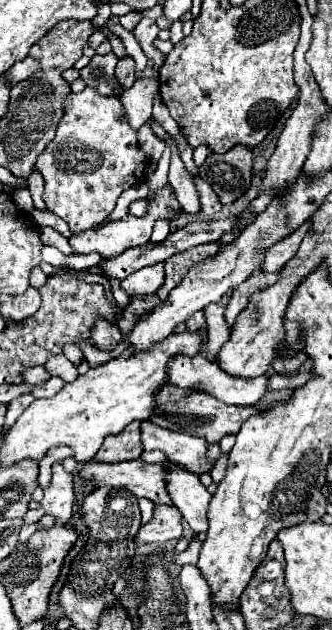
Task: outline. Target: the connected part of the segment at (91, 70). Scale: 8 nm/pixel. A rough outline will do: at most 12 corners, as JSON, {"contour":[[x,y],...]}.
{"contour":[[115,54],[99,56],[79,70],[81,80],[103,96],[125,92],[115,82]]}

